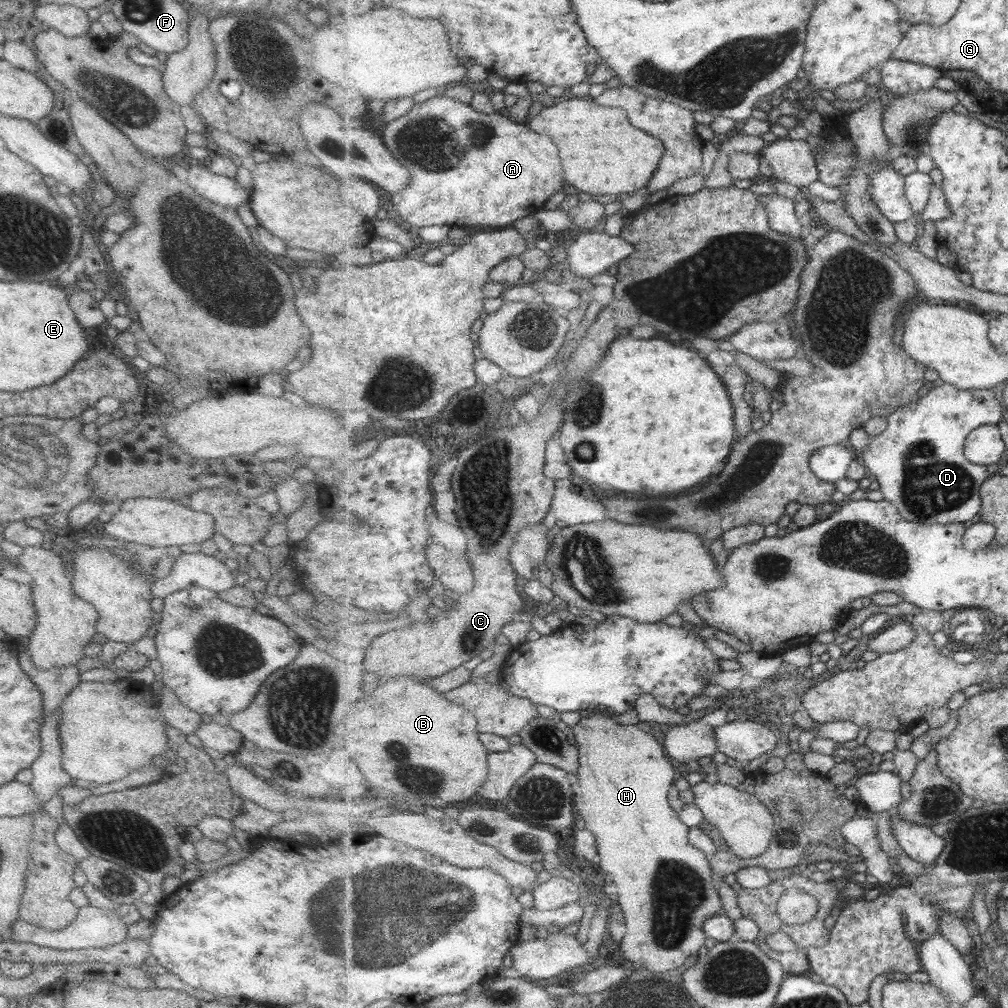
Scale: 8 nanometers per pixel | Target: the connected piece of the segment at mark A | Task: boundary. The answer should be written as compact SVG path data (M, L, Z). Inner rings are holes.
M444 93L416 104L407 116L389 123L381 138L387 149L413 174L410 185L404 191L391 195L392 206L403 225L419 228L488 226L499 230L511 226L515 220L533 217L536 212L545 209L547 200L565 186L559 150L549 136L533 132L527 122L513 122L505 112L483 114Z

